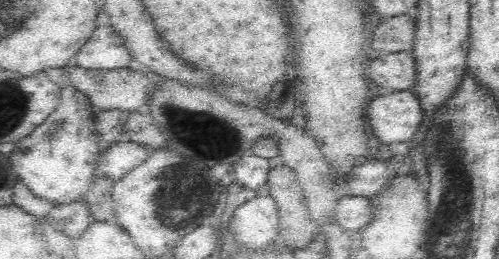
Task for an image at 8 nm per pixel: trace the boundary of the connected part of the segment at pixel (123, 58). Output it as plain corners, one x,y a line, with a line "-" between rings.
97,26
78,56
73,58
73,65
86,70
111,71
126,68
131,59
124,39
112,26

